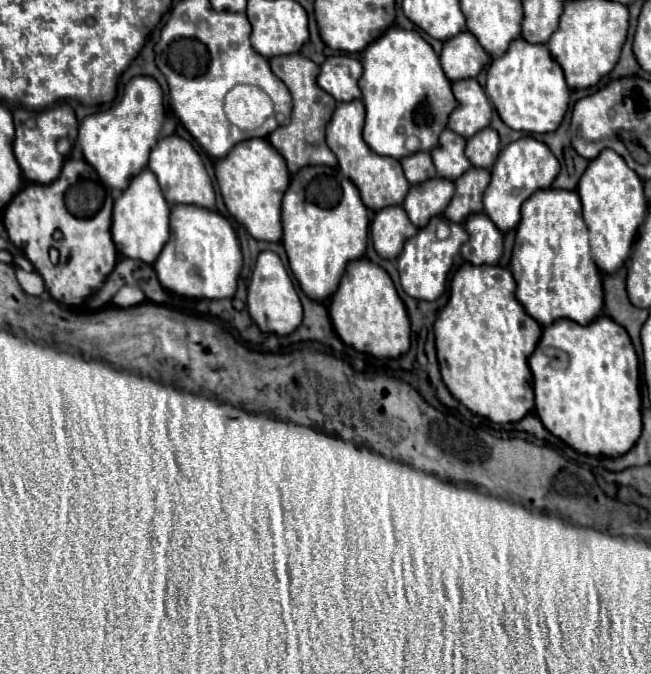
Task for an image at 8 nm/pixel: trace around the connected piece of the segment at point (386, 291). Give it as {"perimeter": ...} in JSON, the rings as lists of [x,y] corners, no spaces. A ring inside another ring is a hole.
{"perimeter":[[[367,258],[347,264],[339,288],[331,296],[329,316],[341,340],[377,358],[397,358],[409,350],[409,318],[391,276]]]}

